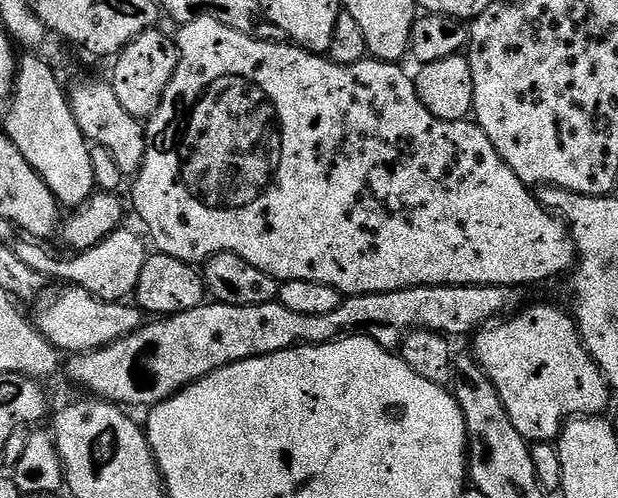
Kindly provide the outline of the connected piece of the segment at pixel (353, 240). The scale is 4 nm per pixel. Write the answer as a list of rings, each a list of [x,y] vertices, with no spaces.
[[[198,18],[192,22],[185,22],[180,25],[179,35],[177,37],[179,44],[179,63],[173,72],[173,80],[169,80],[169,88],[165,88],[165,96],[157,108],[157,112],[146,123],[147,132],[147,152],[143,157],[143,165],[140,166],[138,174],[134,175],[131,186],[131,202],[135,205],[135,210],[139,213],[141,221],[147,225],[147,230],[151,233],[151,238],[155,241],[154,249],[161,254],[168,254],[177,260],[185,260],[192,264],[202,264],[214,254],[236,254],[241,256],[253,268],[265,272],[271,278],[278,280],[280,283],[289,280],[309,280],[317,284],[329,284],[337,288],[340,294],[344,296],[354,296],[356,294],[380,294],[381,292],[393,292],[402,290],[405,286],[522,286],[526,287],[527,282],[543,282],[546,278],[551,278],[558,272],[559,266],[570,267],[574,263],[577,255],[575,244],[571,241],[570,233],[560,219],[556,218],[538,197],[535,198],[527,183],[522,182],[516,174],[508,168],[503,162],[503,158],[489,144],[483,129],[474,121],[464,120],[461,122],[446,122],[437,120],[425,104],[417,96],[415,79],[409,73],[406,74],[402,65],[393,62],[380,62],[370,56],[363,61],[346,66],[331,61],[330,57],[313,54],[309,50],[303,49],[302,46],[294,44],[284,44],[279,40],[260,40],[258,37],[242,34],[236,30],[230,30],[225,24],[221,24],[212,18]]]

